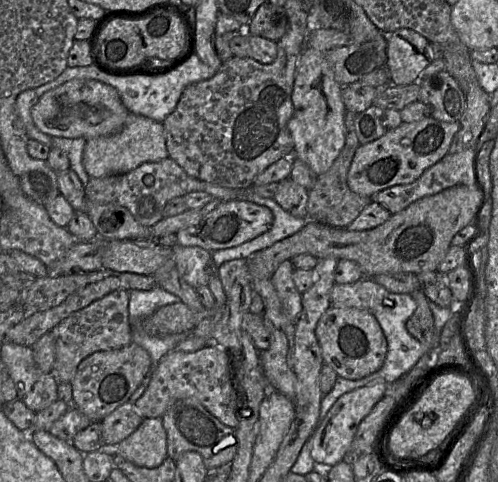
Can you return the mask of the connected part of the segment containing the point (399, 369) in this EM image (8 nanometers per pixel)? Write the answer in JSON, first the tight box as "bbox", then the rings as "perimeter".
{"bbox":[320,292,428,419],"perimeter":[[[389,292],[388,298],[385,298],[383,301],[383,305],[375,307],[371,311],[381,326],[387,340],[387,354],[385,361],[378,371],[362,379],[348,380],[342,377],[337,377],[332,390],[328,394],[324,395],[321,400],[320,419],[325,417],[326,413],[330,410],[336,400],[343,394],[358,388],[372,386],[378,382],[386,382],[387,384],[393,383],[409,372],[418,360],[424,354],[428,353],[427,347],[424,347],[406,329],[406,322],[414,314],[416,309],[417,303],[412,298],[411,294],[397,294]]]}

